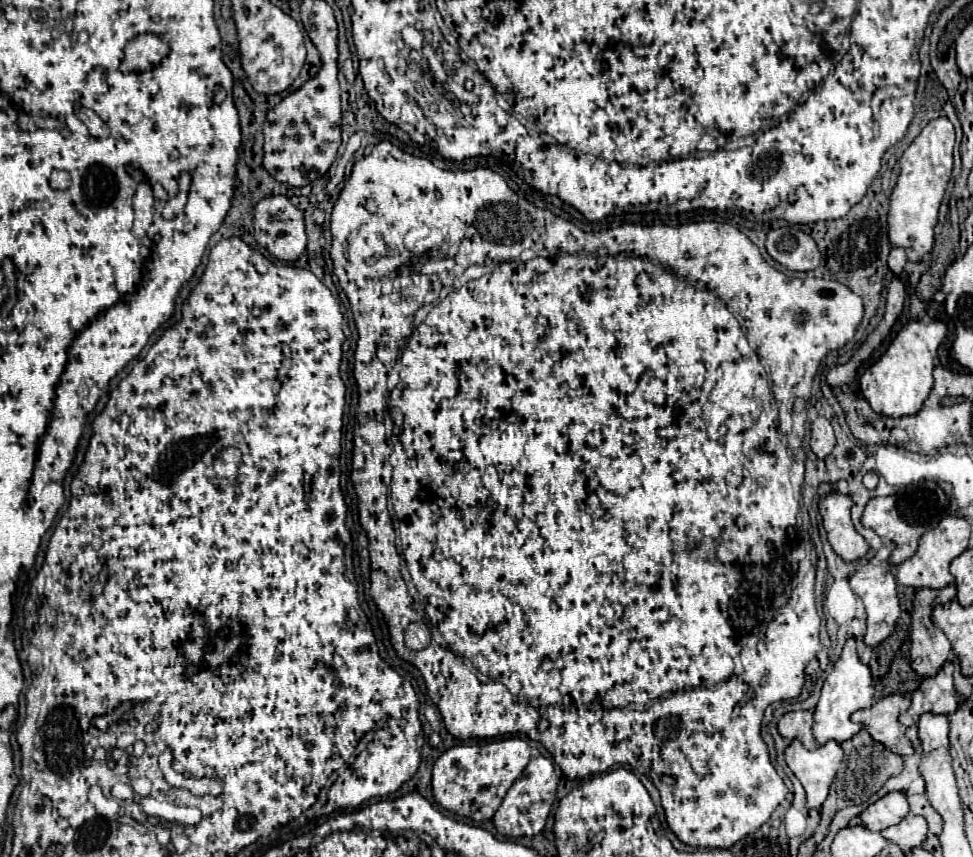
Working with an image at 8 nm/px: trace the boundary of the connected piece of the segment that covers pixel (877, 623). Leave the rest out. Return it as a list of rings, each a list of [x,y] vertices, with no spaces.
[[[885,544],[879,554],[875,558],[871,558],[861,570],[857,570],[851,578],[849,578],[849,584],[851,584],[851,590],[863,600],[865,604],[865,612],[867,612],[867,632],[865,632],[865,644],[875,648],[879,642],[883,642],[895,628],[895,622],[901,614],[901,608],[899,608],[899,600],[897,600],[897,590],[895,590],[895,578],[893,576],[885,576],[885,570],[889,568],[887,566],[887,556],[891,554],[893,550],[893,544]]]

